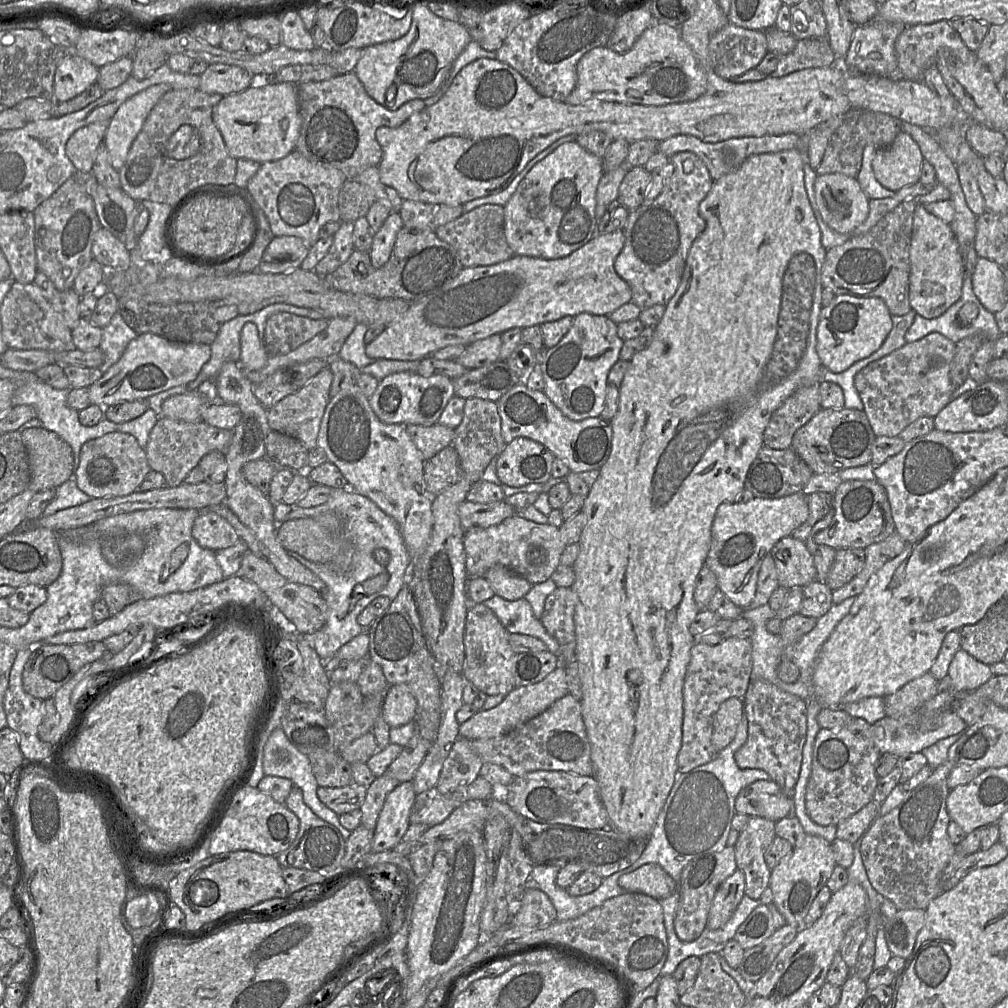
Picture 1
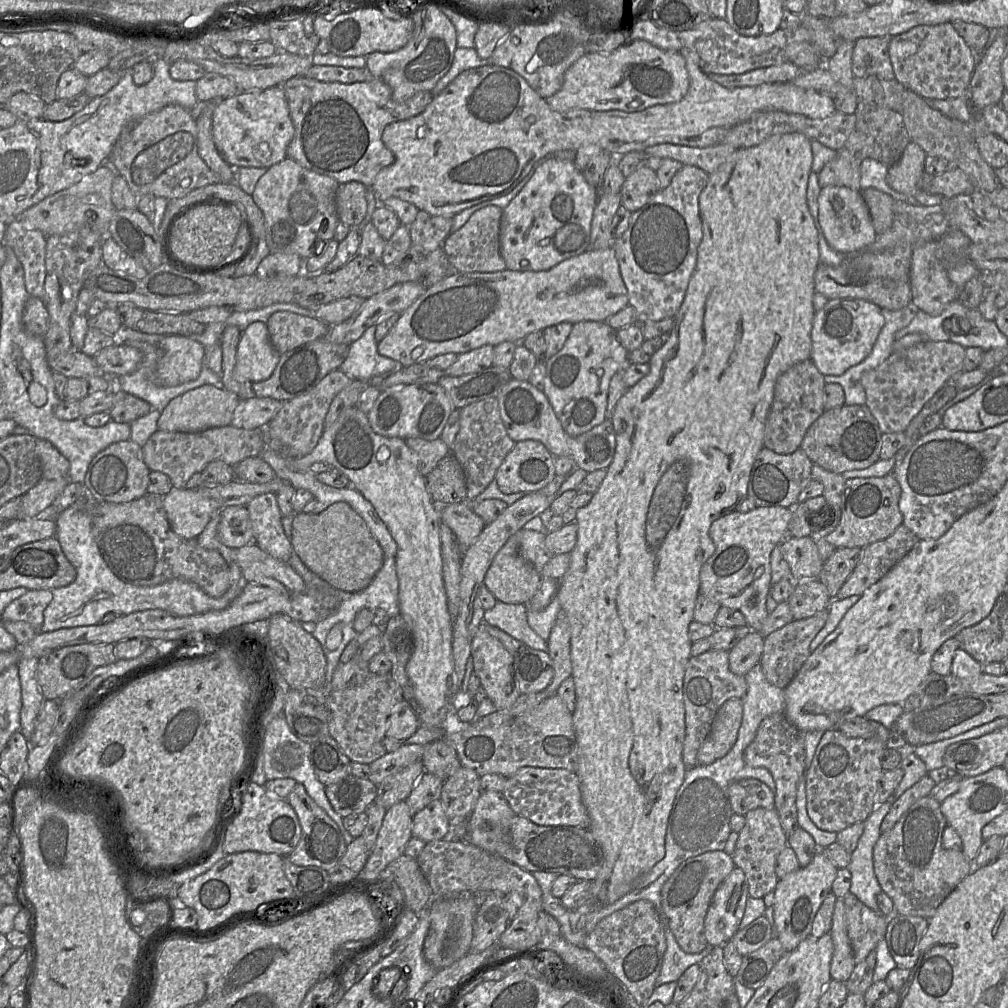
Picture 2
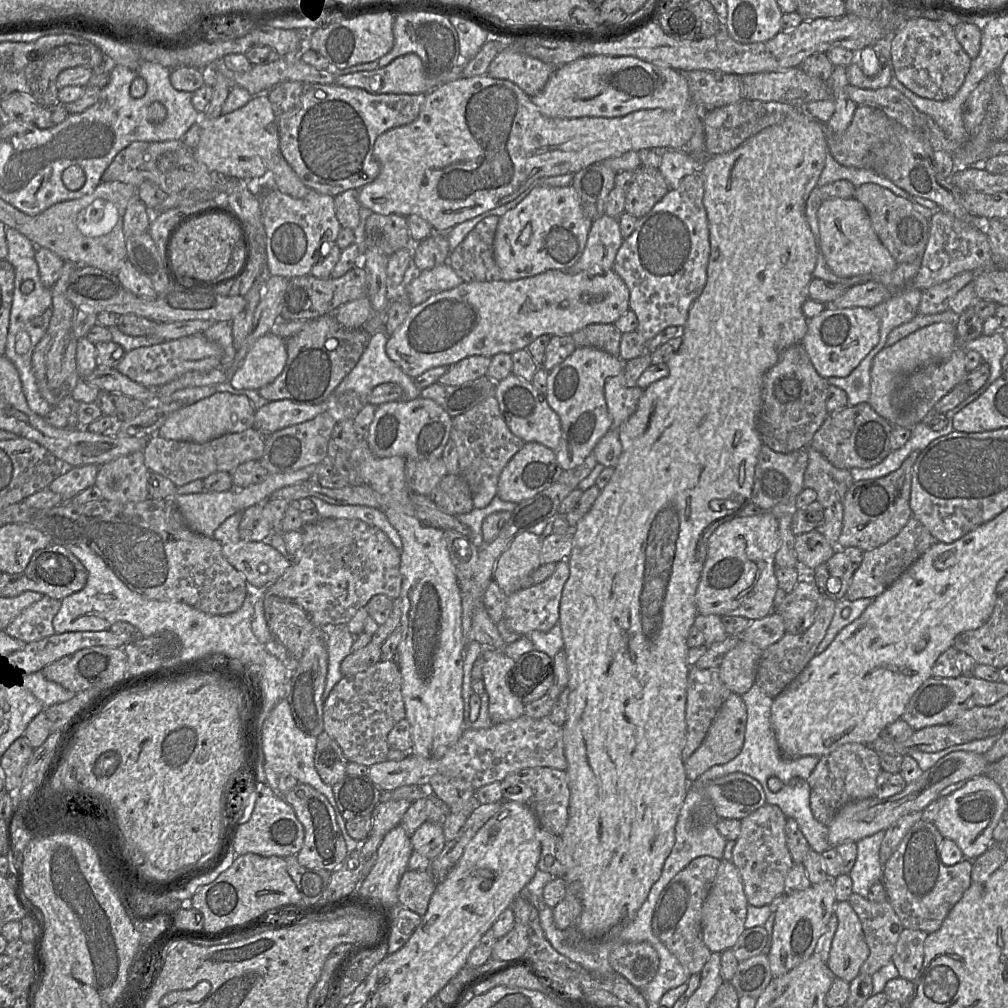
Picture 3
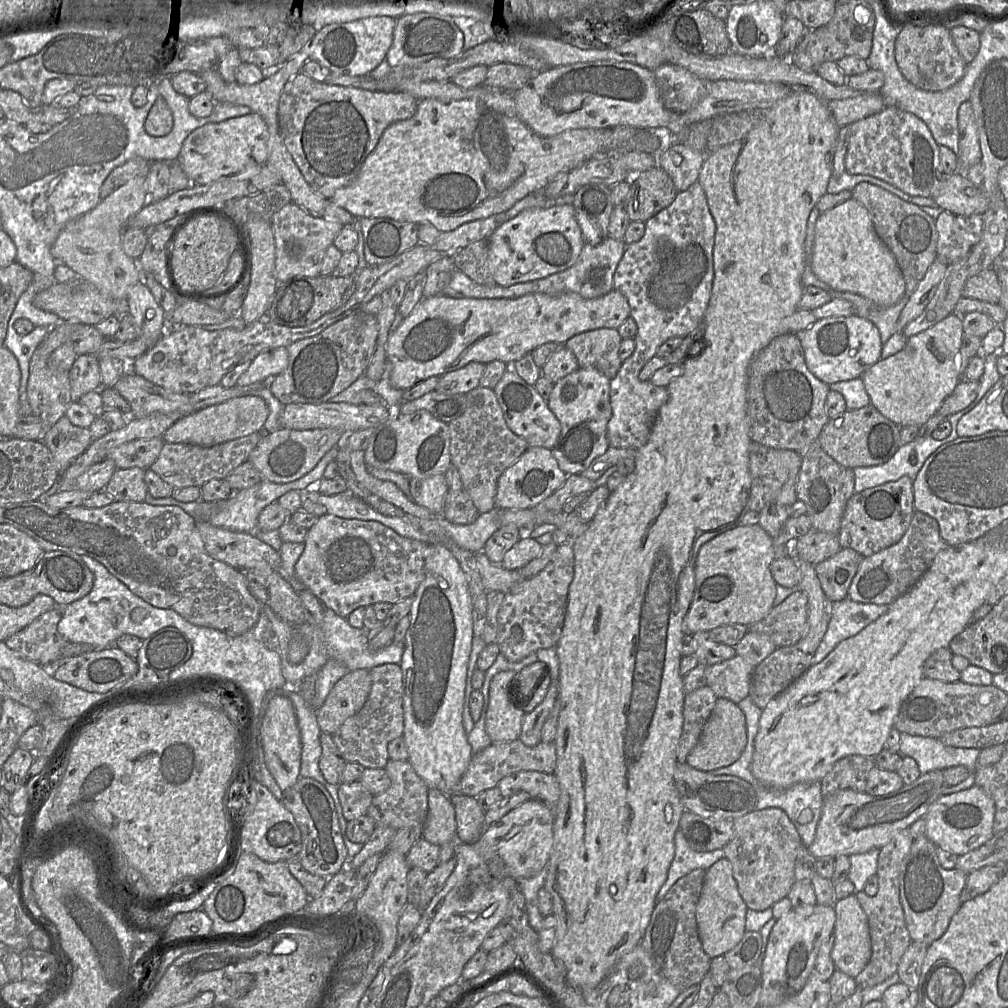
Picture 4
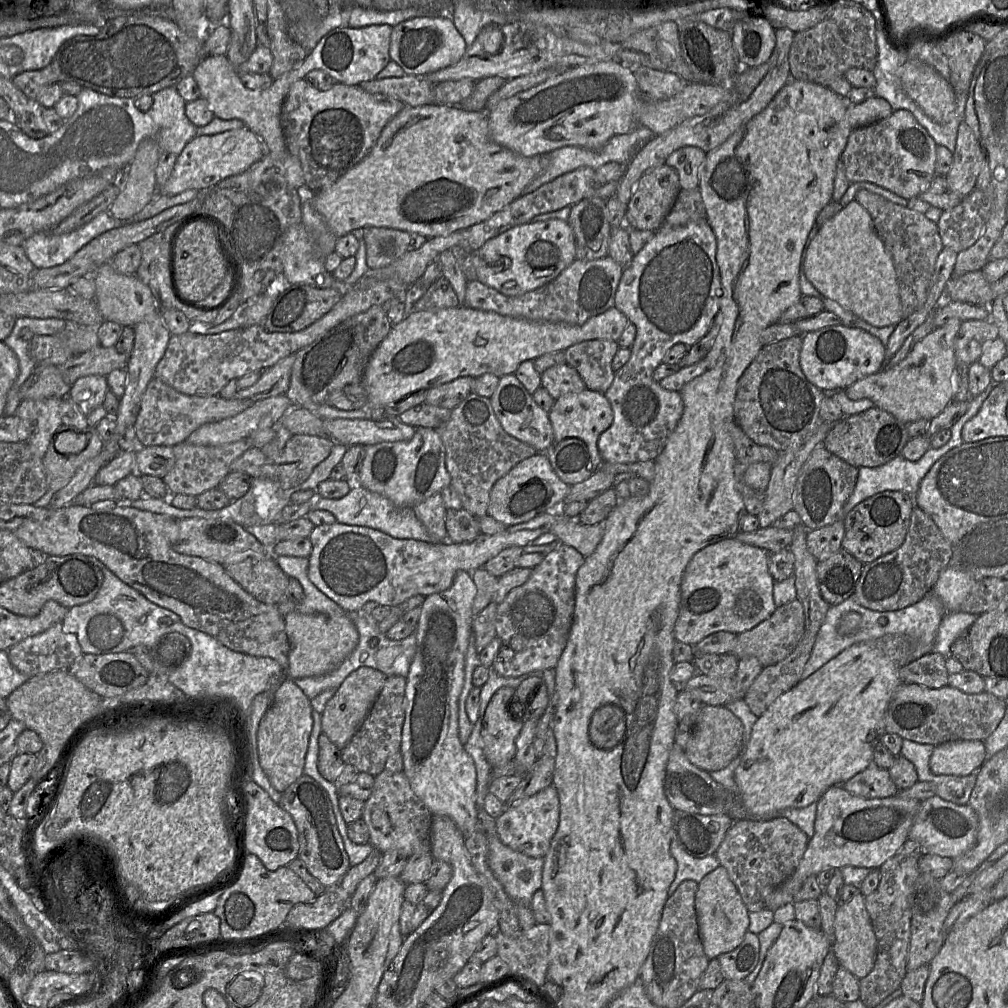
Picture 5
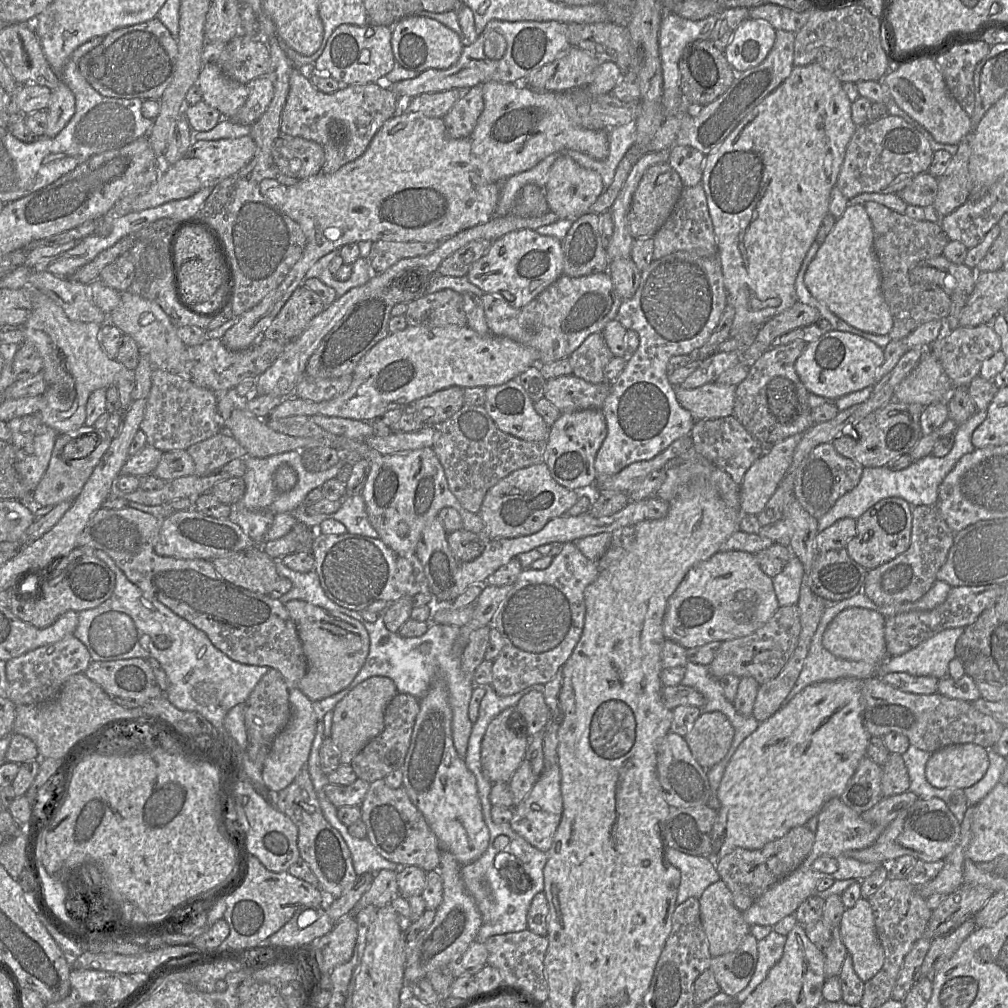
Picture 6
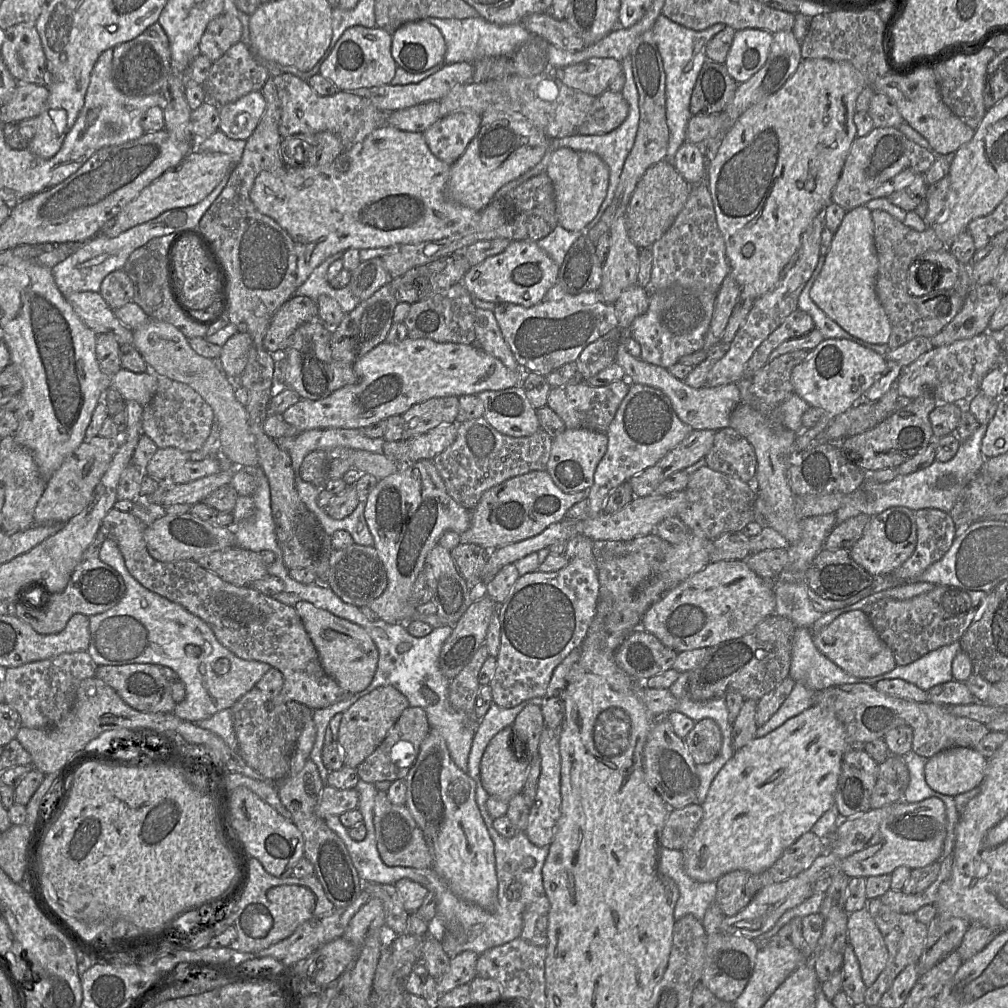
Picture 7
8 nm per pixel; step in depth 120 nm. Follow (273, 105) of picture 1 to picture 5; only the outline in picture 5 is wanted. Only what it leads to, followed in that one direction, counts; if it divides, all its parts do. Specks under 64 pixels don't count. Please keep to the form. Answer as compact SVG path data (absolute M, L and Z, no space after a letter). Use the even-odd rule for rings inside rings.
M246 126L215 135L196 135L178 155L171 176L157 193L173 196L189 189L206 191L220 181L244 172L265 153L262 141Z

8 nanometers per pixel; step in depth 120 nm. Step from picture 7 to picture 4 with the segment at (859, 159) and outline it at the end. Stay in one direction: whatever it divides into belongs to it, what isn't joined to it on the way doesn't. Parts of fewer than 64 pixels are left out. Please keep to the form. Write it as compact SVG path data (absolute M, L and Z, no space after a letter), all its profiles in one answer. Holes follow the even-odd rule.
M895 106L849 125L846 172L870 175L911 196L933 197L945 174L941 170L939 145L927 125L913 113Z

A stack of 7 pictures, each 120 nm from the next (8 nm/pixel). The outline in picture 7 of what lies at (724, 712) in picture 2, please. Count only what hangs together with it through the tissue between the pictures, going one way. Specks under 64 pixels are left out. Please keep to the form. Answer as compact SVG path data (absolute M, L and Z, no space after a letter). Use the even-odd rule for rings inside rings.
M705 718L696 722L684 743L696 765L708 764L721 750L722 733L713 719Z

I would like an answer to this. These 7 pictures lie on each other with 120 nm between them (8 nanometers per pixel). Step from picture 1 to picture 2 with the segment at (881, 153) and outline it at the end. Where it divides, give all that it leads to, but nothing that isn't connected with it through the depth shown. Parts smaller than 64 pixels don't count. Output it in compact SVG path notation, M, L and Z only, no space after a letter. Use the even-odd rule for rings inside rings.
M910 141L901 158L888 167L886 182L897 192L913 196L924 173L927 154L915 142Z

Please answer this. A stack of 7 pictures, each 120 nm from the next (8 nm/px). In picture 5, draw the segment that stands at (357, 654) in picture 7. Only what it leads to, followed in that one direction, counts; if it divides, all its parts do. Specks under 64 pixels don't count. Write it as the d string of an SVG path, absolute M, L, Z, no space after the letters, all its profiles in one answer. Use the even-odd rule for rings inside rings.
M291 611L284 620L290 644L287 668L290 679L321 676L334 670L354 651L359 642L354 623L345 616Z

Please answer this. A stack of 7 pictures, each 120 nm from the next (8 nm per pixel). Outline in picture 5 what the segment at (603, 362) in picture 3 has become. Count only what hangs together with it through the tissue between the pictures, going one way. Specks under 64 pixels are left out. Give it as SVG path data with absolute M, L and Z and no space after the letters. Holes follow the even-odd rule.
M587 388L578 393L568 393L555 400L549 419L553 428L553 441L545 453L554 472L569 486L587 480L599 470L603 462L598 439L613 422L610 402L605 394Z

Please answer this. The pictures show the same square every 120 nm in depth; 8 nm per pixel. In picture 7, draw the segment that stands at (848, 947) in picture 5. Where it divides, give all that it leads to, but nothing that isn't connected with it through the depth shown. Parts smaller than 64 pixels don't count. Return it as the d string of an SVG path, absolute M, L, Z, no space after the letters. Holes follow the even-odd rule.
M867 906L849 913L847 920L848 943L859 961L863 982L871 986L884 970L888 951Z

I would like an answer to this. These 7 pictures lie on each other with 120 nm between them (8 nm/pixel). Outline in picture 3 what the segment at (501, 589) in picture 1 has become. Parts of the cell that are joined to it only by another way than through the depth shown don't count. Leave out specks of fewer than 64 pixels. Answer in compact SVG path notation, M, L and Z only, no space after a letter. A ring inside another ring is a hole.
M522 532L496 562L493 580L507 596L530 587L532 573L541 566L542 536Z

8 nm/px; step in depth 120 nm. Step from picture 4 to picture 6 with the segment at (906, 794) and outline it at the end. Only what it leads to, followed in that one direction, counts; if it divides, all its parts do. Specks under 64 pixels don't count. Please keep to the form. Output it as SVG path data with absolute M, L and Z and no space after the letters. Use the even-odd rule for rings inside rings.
M839 797L828 800L818 812L817 817L815 840L807 858L796 870L768 888L747 910L742 912L744 920L750 926L774 926L787 915L795 914L806 898L816 894L817 883L823 877L830 875L835 880L862 881L880 867L876 863L855 860L848 856L848 851L871 846L882 834L881 829L863 820L860 814L846 806Z

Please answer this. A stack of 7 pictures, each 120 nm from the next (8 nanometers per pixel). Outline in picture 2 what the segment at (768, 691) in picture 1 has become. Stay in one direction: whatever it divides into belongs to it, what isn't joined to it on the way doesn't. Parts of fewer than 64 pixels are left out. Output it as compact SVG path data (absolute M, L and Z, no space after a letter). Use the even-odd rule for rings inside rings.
M776 713L761 722L755 739L744 752L747 765L766 768L772 774L776 784L775 809L787 835L799 827L796 796L805 765L805 733L791 723L785 713Z

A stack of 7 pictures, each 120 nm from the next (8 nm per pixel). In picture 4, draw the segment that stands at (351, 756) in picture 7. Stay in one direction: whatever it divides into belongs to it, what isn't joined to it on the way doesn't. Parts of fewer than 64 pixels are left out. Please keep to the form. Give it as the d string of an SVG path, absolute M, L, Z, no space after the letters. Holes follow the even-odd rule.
M367 669L348 671L326 697L323 705L315 711L321 731L332 735L350 716L356 714L366 702L371 689L371 676Z

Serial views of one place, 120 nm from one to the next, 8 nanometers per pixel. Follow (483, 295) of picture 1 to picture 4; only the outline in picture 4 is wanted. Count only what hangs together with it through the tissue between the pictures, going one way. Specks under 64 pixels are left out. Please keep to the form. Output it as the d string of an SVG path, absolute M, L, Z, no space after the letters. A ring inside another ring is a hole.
M616 289L593 299L583 298L575 292L558 295L531 293L516 299L452 298L443 295L425 298L388 337L385 351L387 360L391 363L389 381L391 386L404 391L422 380L432 376L441 377L470 362L488 364L500 360L511 367L514 361L531 353L544 343L565 344L571 337L582 332L599 328L617 329L629 316L628 300Z

